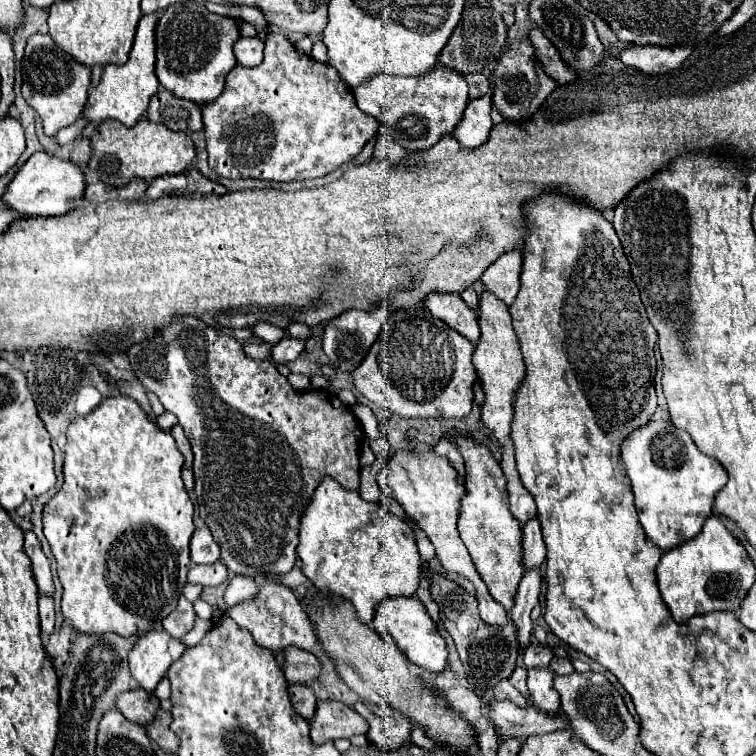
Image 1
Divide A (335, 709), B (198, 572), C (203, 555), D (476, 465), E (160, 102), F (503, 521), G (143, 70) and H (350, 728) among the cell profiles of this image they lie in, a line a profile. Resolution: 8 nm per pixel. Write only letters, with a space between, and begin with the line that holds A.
A H
B
C
D F
E
G

